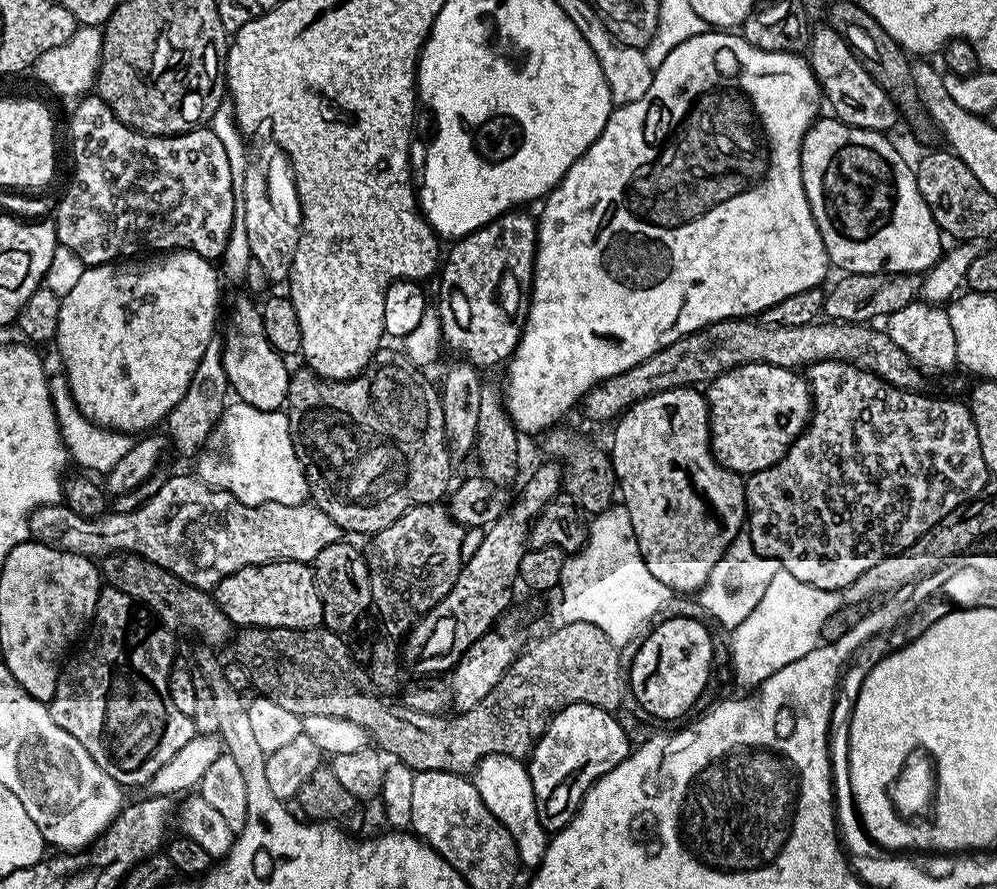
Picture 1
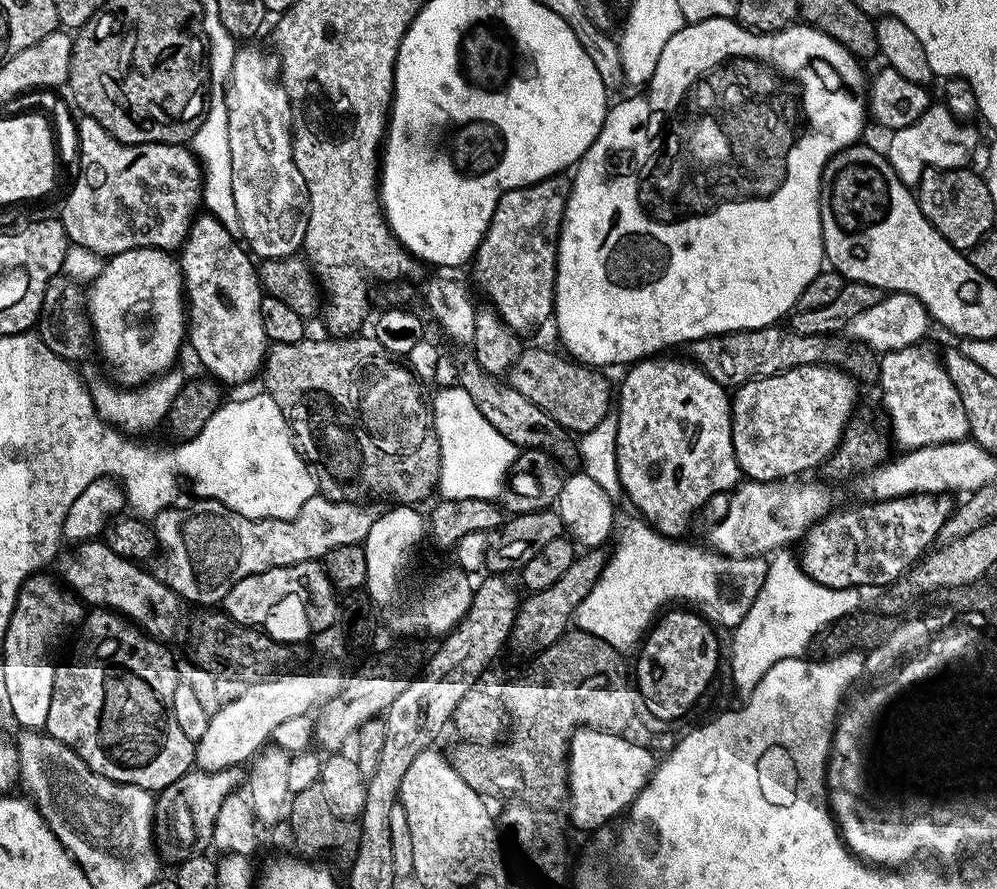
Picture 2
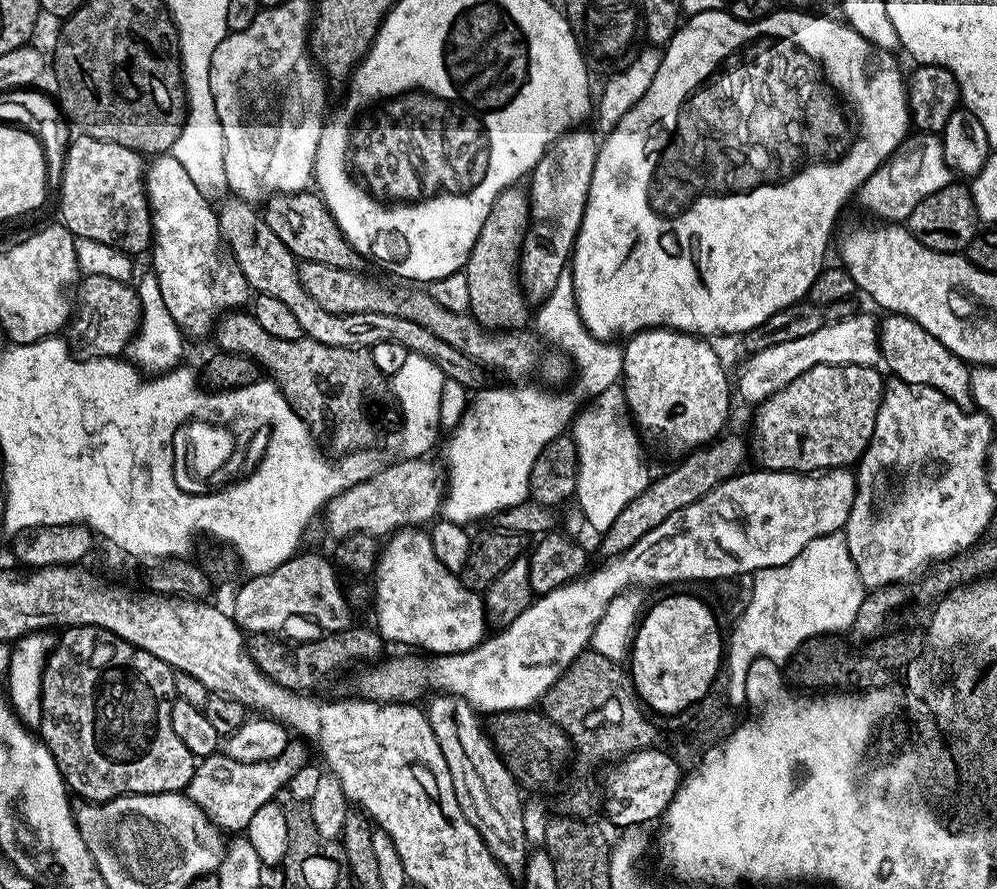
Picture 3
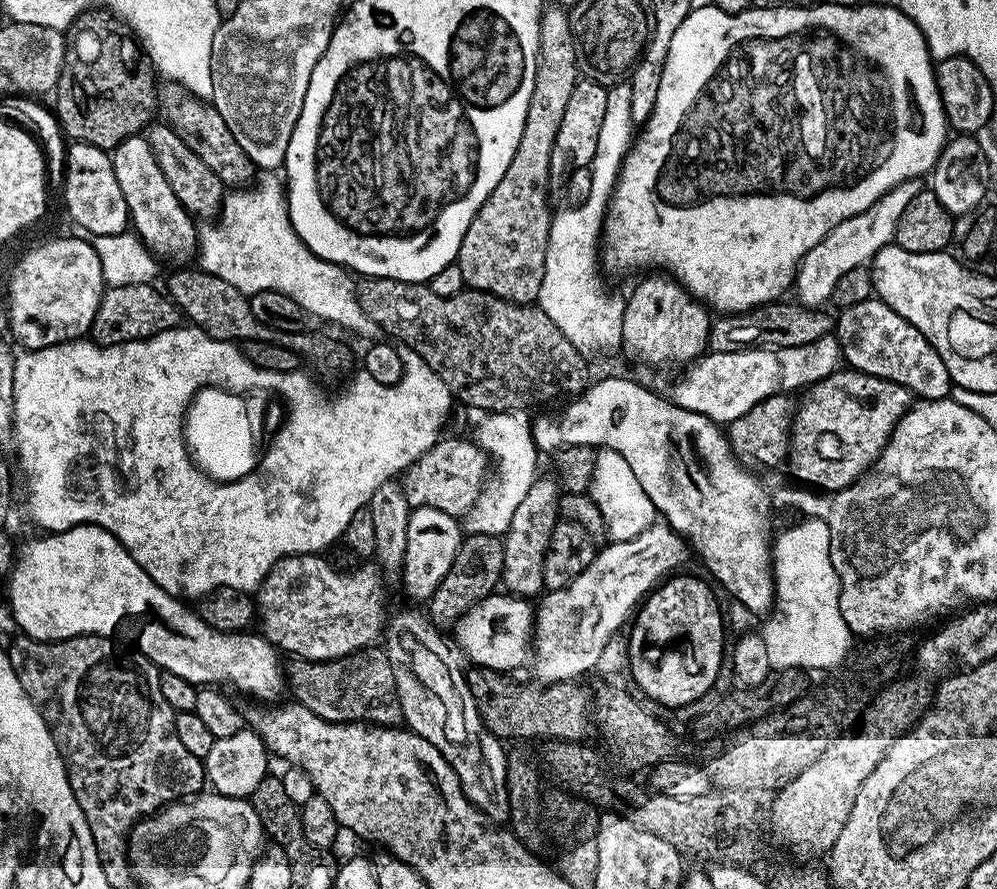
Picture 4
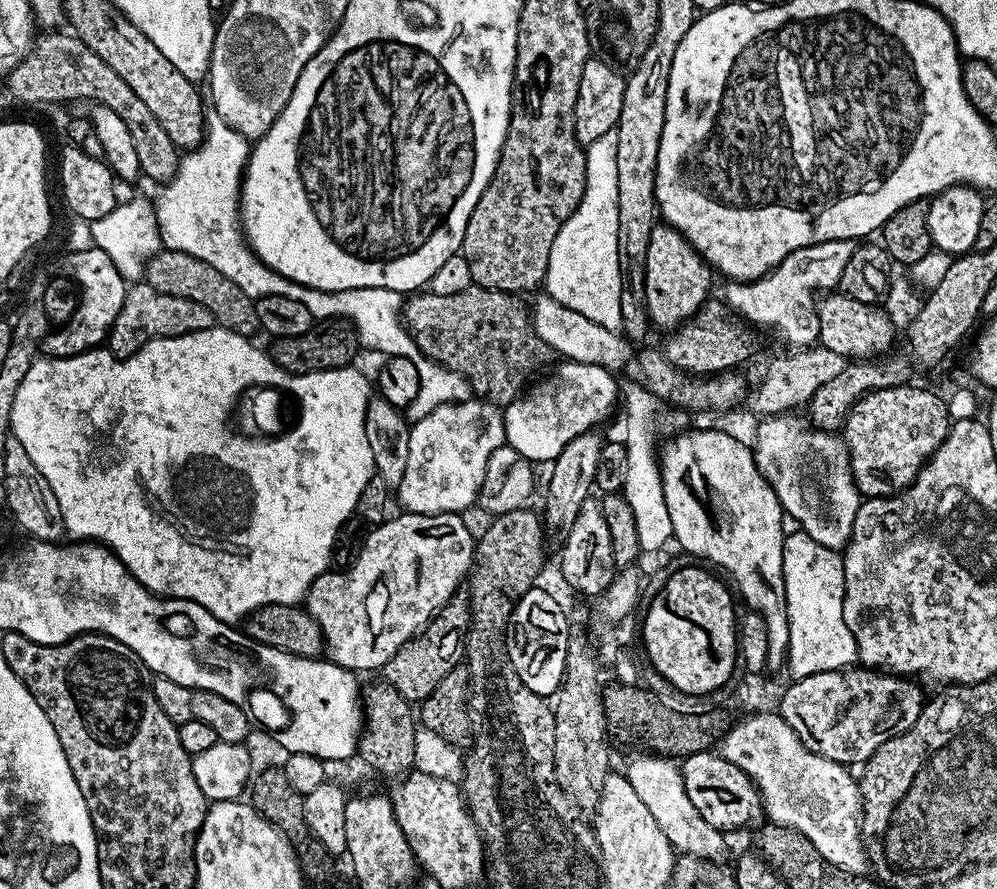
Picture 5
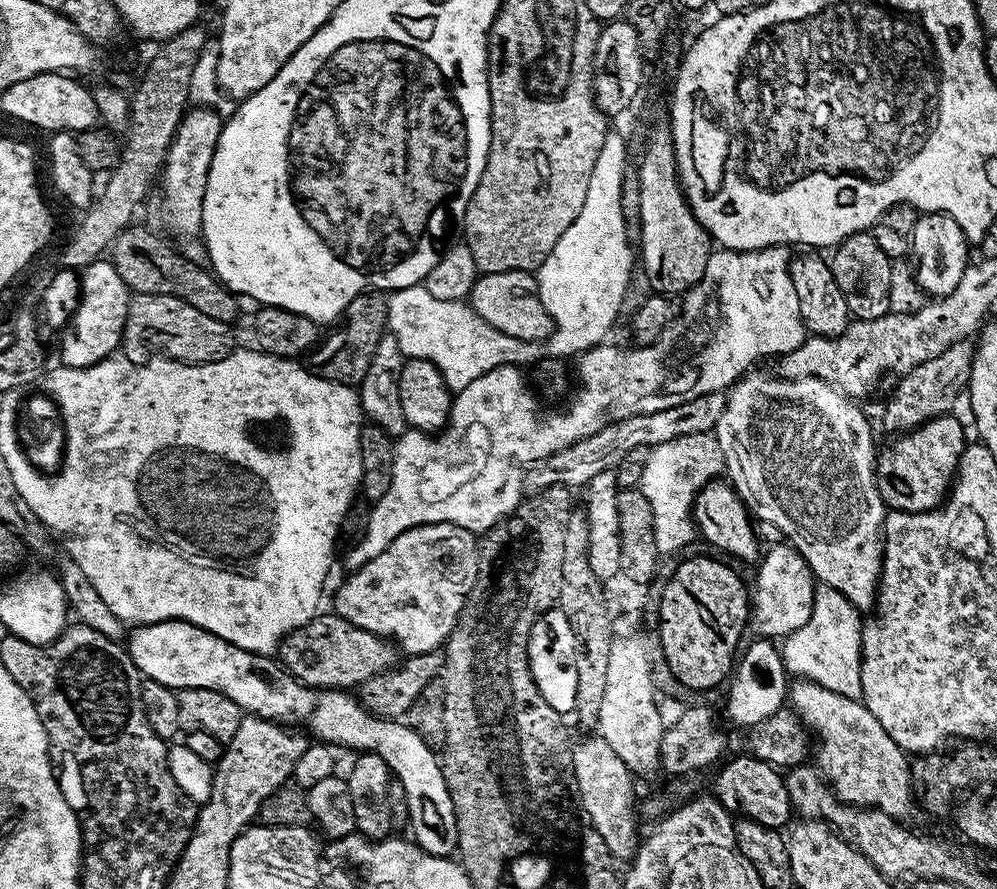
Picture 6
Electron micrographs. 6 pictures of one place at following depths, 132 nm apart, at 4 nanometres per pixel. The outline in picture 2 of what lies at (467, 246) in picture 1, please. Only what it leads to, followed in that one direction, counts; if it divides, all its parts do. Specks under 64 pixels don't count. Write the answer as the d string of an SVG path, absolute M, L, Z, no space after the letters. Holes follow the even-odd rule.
M557 174L504 192L470 261L475 287L484 291L489 300L485 301L521 338L549 323L556 311L556 242L569 187L569 177Z

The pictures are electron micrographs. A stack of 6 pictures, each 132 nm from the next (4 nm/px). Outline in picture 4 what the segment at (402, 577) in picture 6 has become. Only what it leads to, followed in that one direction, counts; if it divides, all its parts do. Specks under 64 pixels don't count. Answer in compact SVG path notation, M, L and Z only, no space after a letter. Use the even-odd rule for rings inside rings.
M412 508L405 554L403 591L408 591L414 599L420 602L427 601L442 582L442 578L446 578L460 549L461 539L462 524L457 517L433 508ZM309 554L306 556L287 556L285 560L279 560L275 566L268 572L268 577L260 583L258 591L255 593L254 599L258 605L258 628L264 639L270 641L278 650L291 654L293 657L301 660L337 660L340 656L345 656L351 652L357 652L363 648L373 647L381 639L382 633L385 631L386 613L384 614L384 594L386 587L381 576L381 571L375 563L368 562L365 568L356 568L349 576L339 576L330 565L324 561L325 557L320 554Z

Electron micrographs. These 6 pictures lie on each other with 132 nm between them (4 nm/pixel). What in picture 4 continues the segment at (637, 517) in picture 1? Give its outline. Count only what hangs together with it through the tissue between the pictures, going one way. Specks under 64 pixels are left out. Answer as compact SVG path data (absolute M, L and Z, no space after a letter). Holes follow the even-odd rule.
M648 274L644 281L633 290L629 296L626 296L624 300L624 321L622 322L622 344L626 349L629 348L634 355L640 360L649 360L652 364L680 364L679 366L687 366L705 355L706 349L708 348L708 332L712 329L713 317L710 315L709 309L705 305L701 304L700 301L694 299L686 291L683 286L679 284L676 280L672 279L671 276L667 274Z

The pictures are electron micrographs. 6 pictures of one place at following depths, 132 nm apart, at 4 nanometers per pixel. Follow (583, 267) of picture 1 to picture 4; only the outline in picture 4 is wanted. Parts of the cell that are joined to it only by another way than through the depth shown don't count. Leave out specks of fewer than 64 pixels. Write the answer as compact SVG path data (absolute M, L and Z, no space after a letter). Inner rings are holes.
M829 2L823 4L813 3L807 8L766 8L763 6L749 6L744 12L724 12L715 6L706 8L693 8L688 17L674 30L674 38L670 38L670 50L662 70L662 86L658 86L658 102L654 102L654 108L650 118L639 129L638 135L631 142L631 148L621 162L620 171L617 174L616 187L612 191L611 200L608 202L607 215L604 217L602 233L602 268L608 272L636 272L639 268L644 270L663 270L672 279L679 282L694 299L707 306L716 314L731 314L733 312L750 312L753 308L760 308L764 304L770 304L781 299L784 291L793 287L800 271L800 264L804 255L813 250L818 242L826 238L830 230L844 219L852 215L861 215L863 211L870 209L874 202L878 202L884 194L898 186L904 180L924 178L931 173L936 160L943 151L944 145L950 139L948 127L948 115L944 113L940 91L936 85L936 70L932 55L928 52L926 38L922 30L906 14L902 14L899 8L892 8L886 2L880 4L863 4L857 2L852 7L846 5L832 5Z

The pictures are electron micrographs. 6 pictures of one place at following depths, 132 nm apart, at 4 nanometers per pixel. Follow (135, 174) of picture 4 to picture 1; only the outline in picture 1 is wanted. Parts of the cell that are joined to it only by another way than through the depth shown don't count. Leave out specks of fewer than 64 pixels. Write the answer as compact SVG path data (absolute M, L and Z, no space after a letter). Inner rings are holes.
M247 295L240 296L232 313L228 316L228 329L223 329L224 353L222 362L225 364L226 378L229 389L236 392L235 399L241 404L249 404L258 410L279 412L288 403L288 382L290 368L287 368L285 357L270 346L270 338L266 338L266 330L262 330L262 318L257 301Z

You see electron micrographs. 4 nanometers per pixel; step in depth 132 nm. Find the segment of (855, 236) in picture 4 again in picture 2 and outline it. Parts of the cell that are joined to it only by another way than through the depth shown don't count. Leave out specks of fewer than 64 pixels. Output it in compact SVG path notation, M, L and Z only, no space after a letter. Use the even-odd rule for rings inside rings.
M943 102L929 105L918 122L891 133L886 155L898 178L904 184L915 186L927 168L965 168L971 163L969 160L980 142L980 134L972 126L953 117Z

